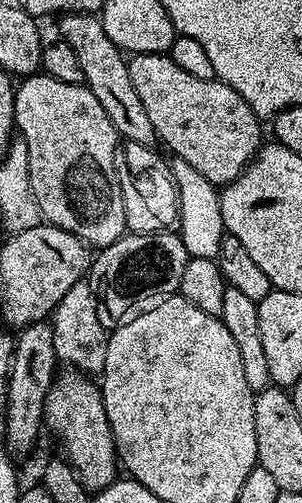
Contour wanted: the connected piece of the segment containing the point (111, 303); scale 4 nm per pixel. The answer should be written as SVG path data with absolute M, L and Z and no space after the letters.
M173 230L151 234L129 232L100 249L91 264L99 322L107 330L118 328L139 318L139 314L147 314L147 310L155 310L168 296L178 295L189 257L187 246L183 246L180 235Z

